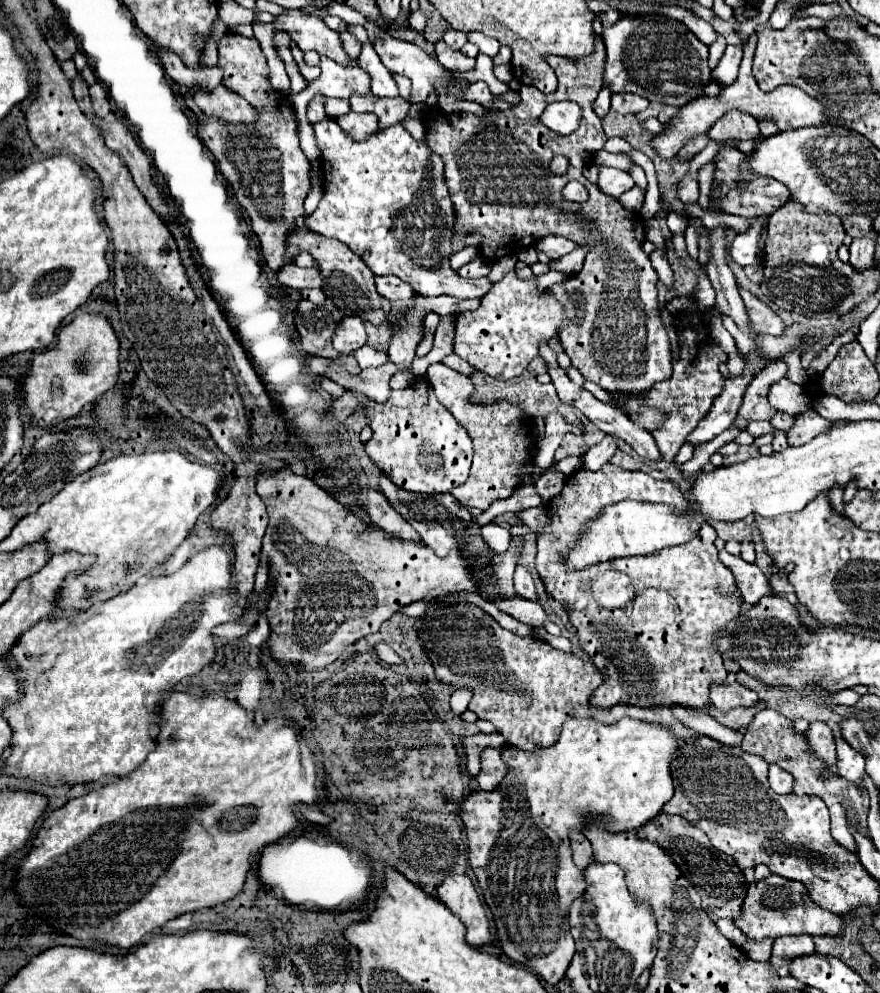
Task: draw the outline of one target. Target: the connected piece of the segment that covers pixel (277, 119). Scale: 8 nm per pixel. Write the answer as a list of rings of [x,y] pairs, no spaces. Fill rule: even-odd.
[[[226,34],[218,44],[218,66],[224,70],[222,84],[248,100],[260,112],[260,120],[254,126],[244,126],[204,116],[198,136],[214,154],[242,208],[246,208],[266,264],[278,272],[292,262],[286,256],[286,240],[296,228],[296,218],[304,216],[302,204],[310,192],[310,162],[300,150],[296,118],[288,96],[274,92],[268,82],[268,64],[258,40]]]

